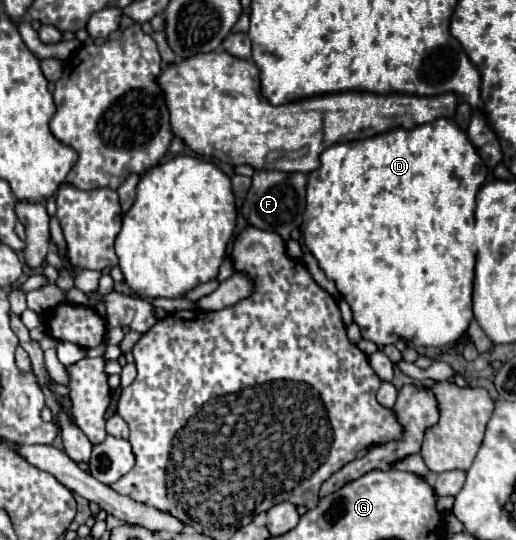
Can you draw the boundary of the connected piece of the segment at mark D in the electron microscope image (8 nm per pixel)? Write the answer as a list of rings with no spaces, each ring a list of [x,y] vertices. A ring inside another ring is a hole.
[[[438,118],[434,122],[416,126],[412,130],[398,128],[366,140],[342,142],[326,148],[320,154],[320,168],[310,172],[306,188],[306,210],[300,226],[304,244],[316,256],[324,274],[336,282],[336,288],[350,304],[354,322],[360,326],[362,338],[374,344],[396,344],[398,340],[412,342],[414,346],[434,346],[442,348],[450,342],[456,342],[468,328],[472,320],[472,280],[474,280],[474,262],[476,262],[476,242],[474,242],[474,208],[476,192],[486,180],[486,164],[478,158],[478,150],[470,142],[468,134],[450,118]]]

